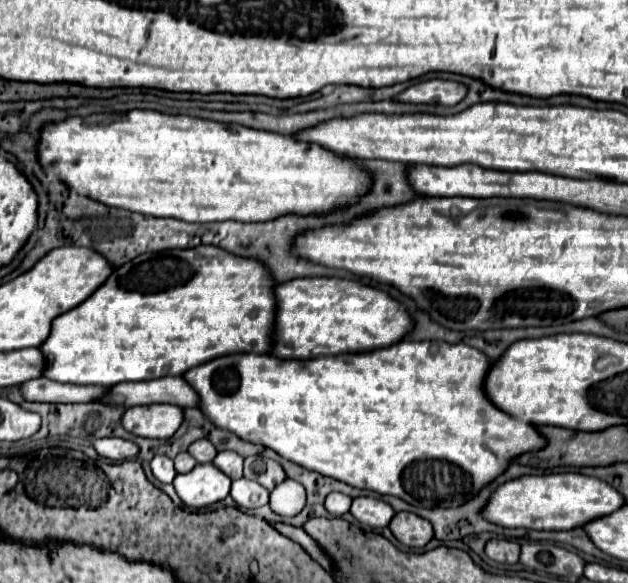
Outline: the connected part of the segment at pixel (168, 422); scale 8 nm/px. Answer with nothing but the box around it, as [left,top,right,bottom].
[123,404,183,438]

